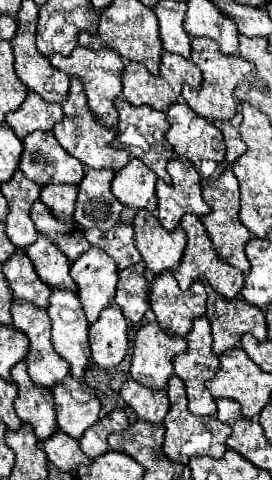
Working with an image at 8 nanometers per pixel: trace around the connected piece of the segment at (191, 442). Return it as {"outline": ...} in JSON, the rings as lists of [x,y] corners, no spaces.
{"outline":[[[176,375],[168,381],[168,397],[170,397],[170,411],[164,419],[166,427],[166,441],[164,441],[164,453],[174,463],[188,463],[194,455],[208,455],[212,459],[220,459],[226,453],[226,439],[230,435],[230,429],[218,421],[214,415],[210,417],[196,417],[188,411],[188,399],[186,399],[186,387],[184,381]]]}

